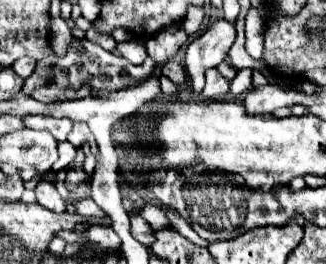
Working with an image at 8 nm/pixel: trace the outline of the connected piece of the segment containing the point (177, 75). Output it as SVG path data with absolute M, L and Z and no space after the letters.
M168 61L168 63L164 63L164 65L160 67L160 73L166 75L166 77L168 77L170 81L174 81L174 83L184 83L184 81L186 81L186 73L184 73L180 61Z

